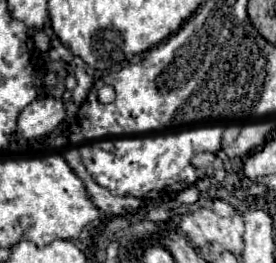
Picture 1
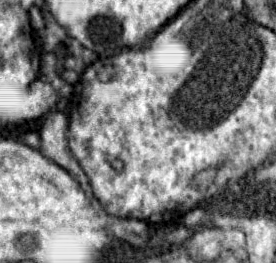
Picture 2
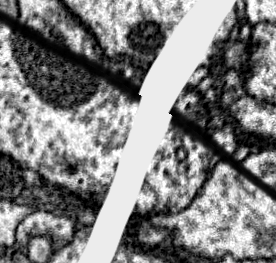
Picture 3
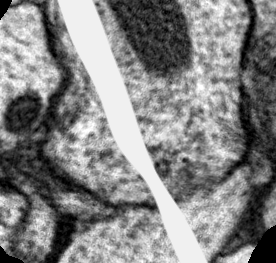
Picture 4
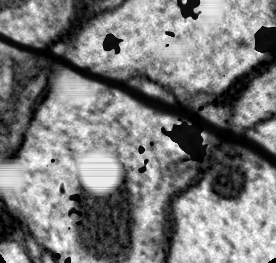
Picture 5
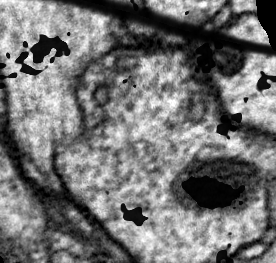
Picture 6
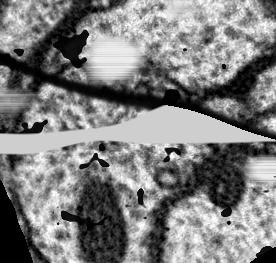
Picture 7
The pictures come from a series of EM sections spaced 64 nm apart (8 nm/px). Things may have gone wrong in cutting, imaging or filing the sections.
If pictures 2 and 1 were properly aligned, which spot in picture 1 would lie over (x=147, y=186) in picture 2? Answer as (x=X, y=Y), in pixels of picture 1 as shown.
(x=145, y=167)

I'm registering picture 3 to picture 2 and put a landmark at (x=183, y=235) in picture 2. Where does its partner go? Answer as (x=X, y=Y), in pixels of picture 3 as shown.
(x=87, y=218)

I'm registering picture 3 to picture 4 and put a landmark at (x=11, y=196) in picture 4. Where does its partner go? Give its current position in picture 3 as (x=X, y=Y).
(x=254, y=82)

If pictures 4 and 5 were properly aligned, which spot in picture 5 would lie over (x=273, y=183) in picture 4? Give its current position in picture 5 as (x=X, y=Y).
(x=56, y=40)

